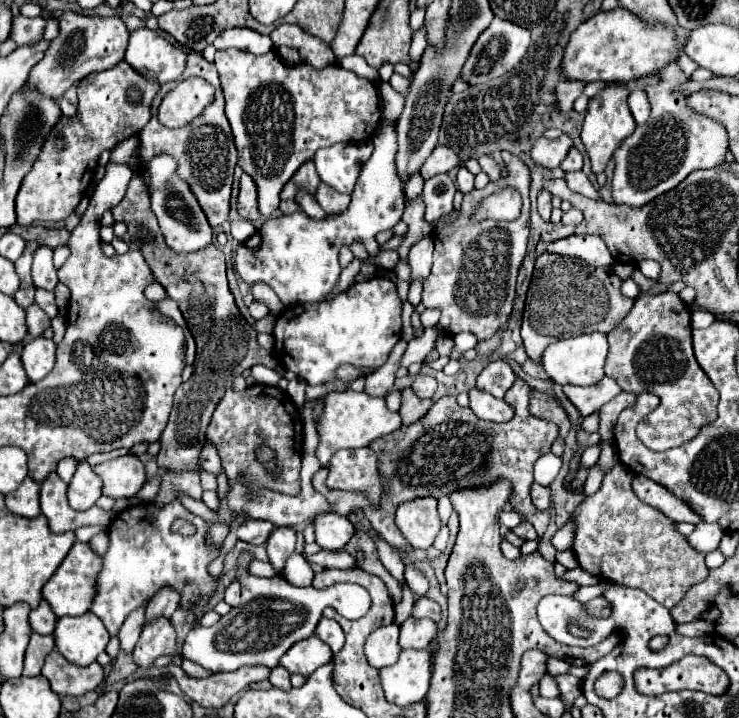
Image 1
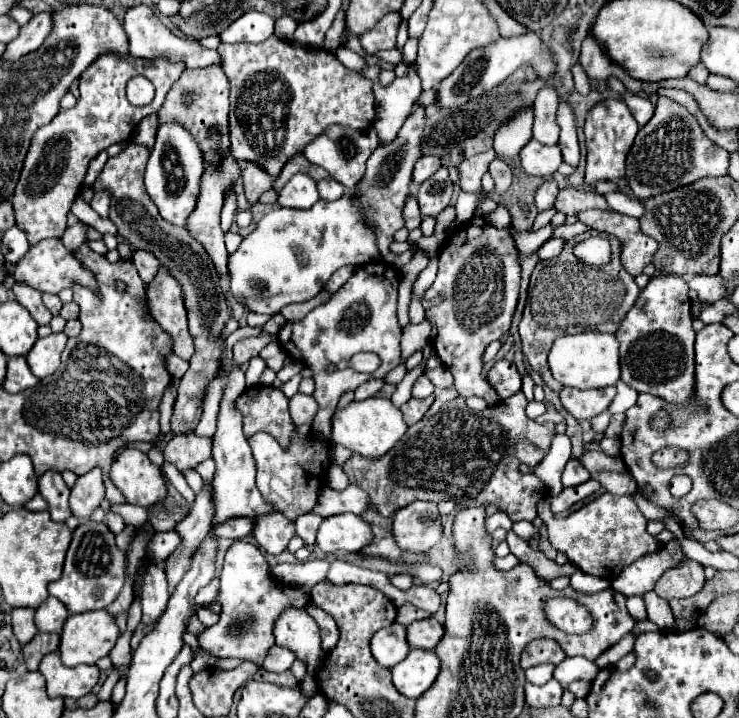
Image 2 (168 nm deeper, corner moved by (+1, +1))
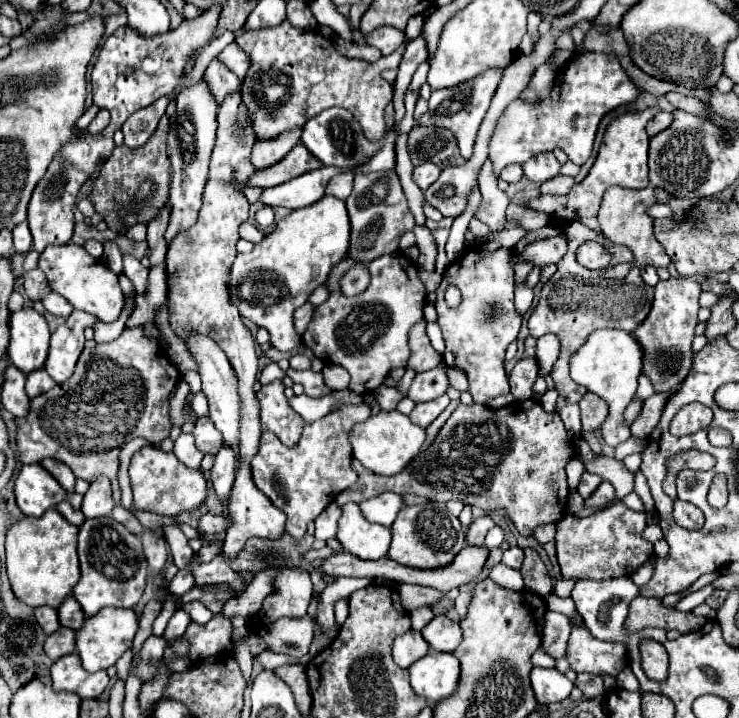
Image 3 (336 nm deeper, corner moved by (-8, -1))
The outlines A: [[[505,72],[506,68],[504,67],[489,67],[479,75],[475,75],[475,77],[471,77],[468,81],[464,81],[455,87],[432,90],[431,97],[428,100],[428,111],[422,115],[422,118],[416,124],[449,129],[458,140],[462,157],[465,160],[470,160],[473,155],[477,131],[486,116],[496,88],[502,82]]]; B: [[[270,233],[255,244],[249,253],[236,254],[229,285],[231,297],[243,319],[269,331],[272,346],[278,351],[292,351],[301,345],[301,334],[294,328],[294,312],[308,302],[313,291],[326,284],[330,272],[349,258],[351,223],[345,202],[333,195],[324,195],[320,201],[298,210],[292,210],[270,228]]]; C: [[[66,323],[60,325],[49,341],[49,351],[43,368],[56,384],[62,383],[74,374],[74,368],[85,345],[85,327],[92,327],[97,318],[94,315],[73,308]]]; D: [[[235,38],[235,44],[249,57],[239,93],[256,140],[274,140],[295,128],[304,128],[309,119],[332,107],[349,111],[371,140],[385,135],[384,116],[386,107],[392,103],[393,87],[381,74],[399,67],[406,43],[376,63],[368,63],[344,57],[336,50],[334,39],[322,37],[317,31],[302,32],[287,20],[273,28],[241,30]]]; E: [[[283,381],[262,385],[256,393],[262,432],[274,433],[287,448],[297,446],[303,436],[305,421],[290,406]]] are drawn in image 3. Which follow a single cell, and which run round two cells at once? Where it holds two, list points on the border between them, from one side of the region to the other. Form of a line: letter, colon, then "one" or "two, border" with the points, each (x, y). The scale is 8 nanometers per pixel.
A: one
B: one
C: one
D: one
E: one

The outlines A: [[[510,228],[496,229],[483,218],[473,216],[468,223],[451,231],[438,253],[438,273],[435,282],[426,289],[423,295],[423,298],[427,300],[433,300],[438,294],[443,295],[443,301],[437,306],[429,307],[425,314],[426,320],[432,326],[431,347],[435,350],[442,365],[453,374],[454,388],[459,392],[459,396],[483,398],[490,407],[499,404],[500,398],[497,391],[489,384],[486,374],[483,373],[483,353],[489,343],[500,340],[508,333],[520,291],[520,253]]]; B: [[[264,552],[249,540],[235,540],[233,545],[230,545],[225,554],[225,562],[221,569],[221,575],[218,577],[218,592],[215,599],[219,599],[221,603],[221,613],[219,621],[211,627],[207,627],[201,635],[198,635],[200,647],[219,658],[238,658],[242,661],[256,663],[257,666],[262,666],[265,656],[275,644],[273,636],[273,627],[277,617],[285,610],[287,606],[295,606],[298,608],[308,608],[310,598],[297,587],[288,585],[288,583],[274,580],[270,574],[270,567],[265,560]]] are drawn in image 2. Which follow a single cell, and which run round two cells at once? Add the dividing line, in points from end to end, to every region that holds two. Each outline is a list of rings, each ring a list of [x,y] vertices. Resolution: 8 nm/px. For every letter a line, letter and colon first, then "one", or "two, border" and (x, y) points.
A: one
B: one

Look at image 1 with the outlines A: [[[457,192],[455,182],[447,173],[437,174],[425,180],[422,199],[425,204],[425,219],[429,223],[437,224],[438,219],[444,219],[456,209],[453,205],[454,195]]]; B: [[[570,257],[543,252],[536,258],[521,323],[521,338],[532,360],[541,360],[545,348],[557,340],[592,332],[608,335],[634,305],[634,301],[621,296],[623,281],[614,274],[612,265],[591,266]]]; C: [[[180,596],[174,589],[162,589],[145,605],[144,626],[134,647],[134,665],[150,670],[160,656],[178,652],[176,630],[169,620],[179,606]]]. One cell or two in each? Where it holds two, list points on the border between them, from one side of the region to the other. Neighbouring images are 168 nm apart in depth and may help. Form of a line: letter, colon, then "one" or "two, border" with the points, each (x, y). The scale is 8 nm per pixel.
A: one
B: one
C: two, border (168, 619), (163, 616), (156, 618), (144, 626)

